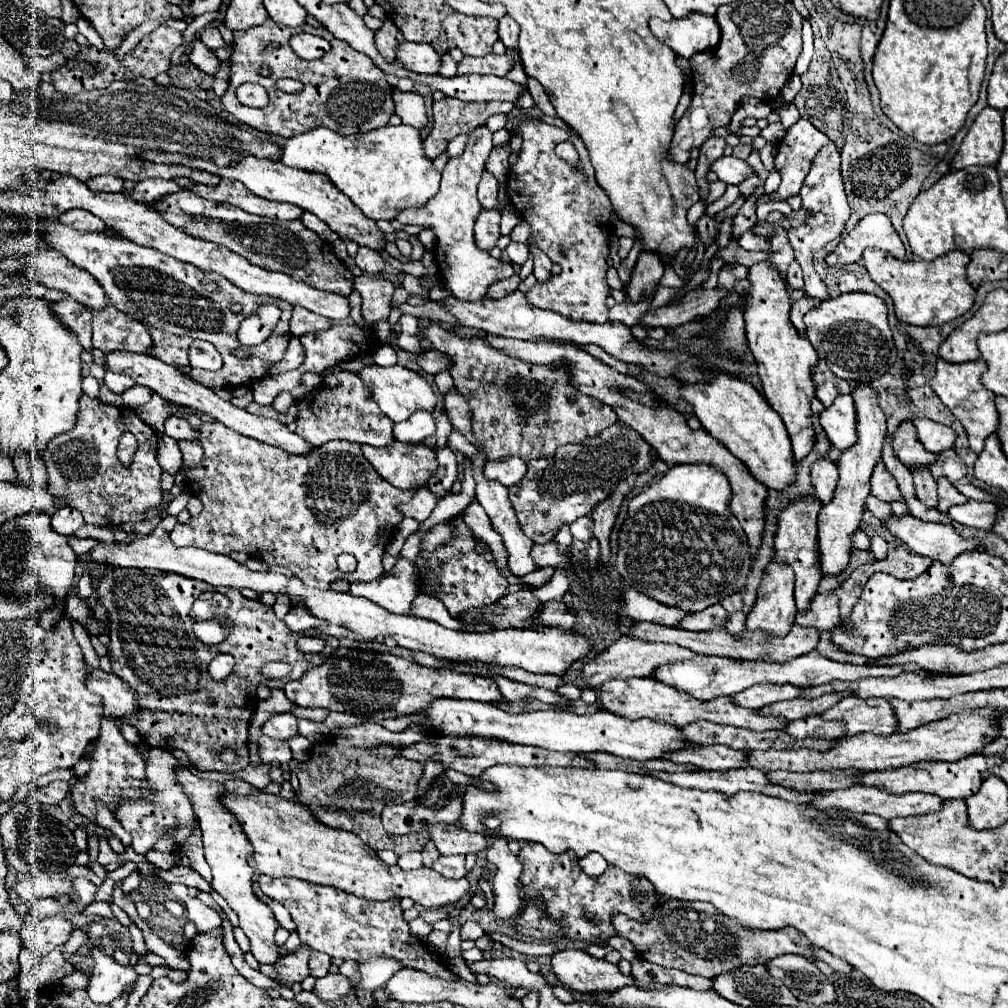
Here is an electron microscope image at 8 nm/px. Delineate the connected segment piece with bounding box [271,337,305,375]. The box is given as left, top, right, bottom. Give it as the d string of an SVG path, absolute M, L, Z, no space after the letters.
M291 337L289 349L287 349L283 361L271 367L271 375L279 375L279 373L285 373L285 371L291 371L291 369L301 367L303 357L305 357L305 351L303 351L303 347L301 347L301 341L299 341L297 337Z

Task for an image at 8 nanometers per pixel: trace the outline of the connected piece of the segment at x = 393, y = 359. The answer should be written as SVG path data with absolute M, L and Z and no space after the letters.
M381 343L374 351L373 359L379 366L391 366L397 364L397 353L394 347Z

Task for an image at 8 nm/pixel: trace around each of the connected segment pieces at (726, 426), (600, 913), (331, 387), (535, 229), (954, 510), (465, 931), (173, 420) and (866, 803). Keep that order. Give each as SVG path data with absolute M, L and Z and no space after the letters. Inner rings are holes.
M721 373L709 383L683 383L681 395L693 405L695 417L701 421L703 429L709 431L709 435L713 435L721 445L725 445L739 461L743 461L759 483L775 491L785 491L795 483L795 461L785 425L751 383Z
M525 843L517 855L523 865L521 885L525 909L521 919L517 919L515 929L523 937L533 937L541 941L557 941L561 935L573 941L585 941L595 945L605 945L615 933L611 919L619 913L629 919L649 921L659 905L659 893L647 879L637 879L619 867L609 865L603 875L589 877L581 871L577 857L573 853L549 853L541 843ZM537 897L543 899L545 907L537 907Z
M335 371L323 377L322 385L315 393L299 401L297 435L315 447L335 439L385 447L393 443L393 421L377 407L373 393L361 383L361 377L347 371Z
M527 119L519 125L523 147L517 161L509 169L507 197L531 225L529 243L539 247L553 263L561 267L559 275L553 275L547 283L537 283L529 289L527 299L539 309L561 313L573 321L605 323L609 285L605 281L607 257L609 257L609 217L611 203L605 191L597 185L589 153L583 141L565 129L547 125L539 119ZM561 141L571 141L579 153L579 165L571 165L555 155L555 147Z
M969 501L965 505L955 505L949 511L949 517L965 527L973 529L993 529L993 523L997 519L997 505L995 503L981 503L981 501Z
M467 921L467 923L461 925L461 939L463 939L463 941L465 941L465 939L477 941L477 939L483 937L483 935L485 935L485 931L483 931L477 923L473 923L473 921Z
M169 417L165 421L165 433L173 439L199 439L199 431L193 429L189 425L187 419L179 419L179 417Z
M853 785L849 789L839 789L839 791L819 791L819 793L815 793L815 799L809 805L817 807L817 809L843 809L843 811L855 811L855 813L875 813L879 817L893 819L893 817L911 817L911 815L925 815L929 811L937 811L937 807L941 807L941 797L929 795L929 793L893 795L887 791L879 791L877 787Z

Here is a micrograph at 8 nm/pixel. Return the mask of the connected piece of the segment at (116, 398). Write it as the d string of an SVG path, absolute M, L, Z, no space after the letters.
M105 384L99 387L99 400L105 404L115 405L117 407L122 407L123 405L121 395L110 391Z

